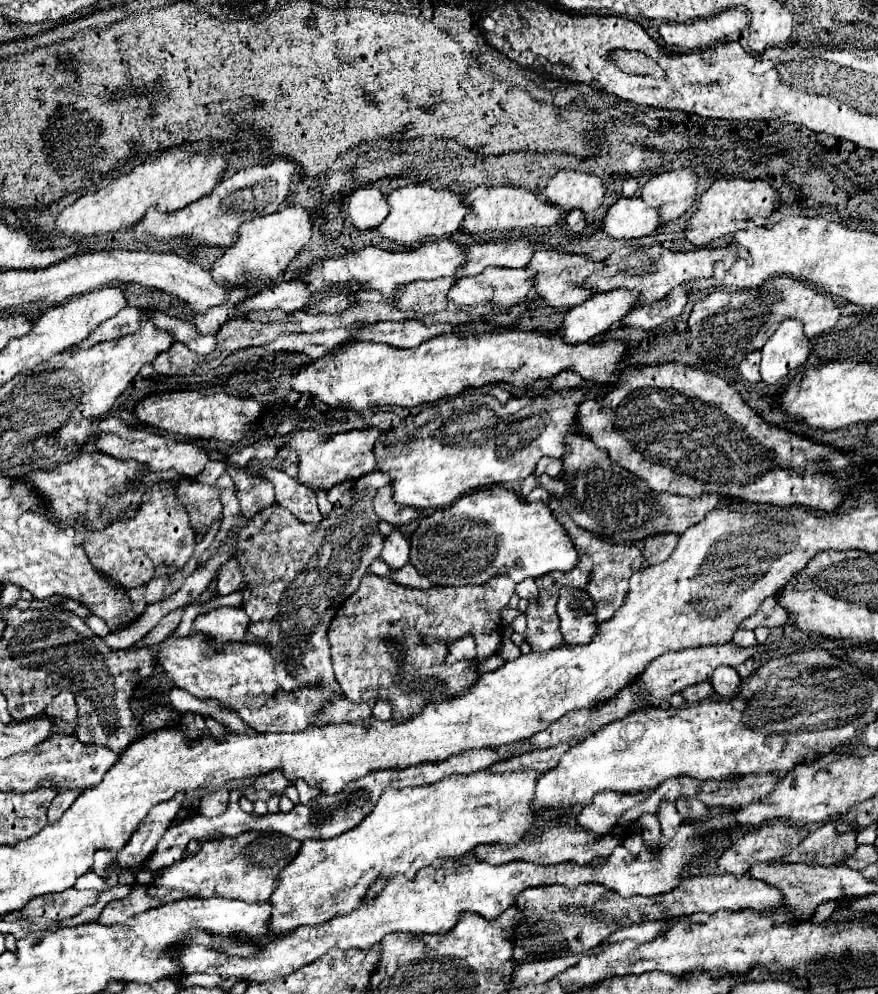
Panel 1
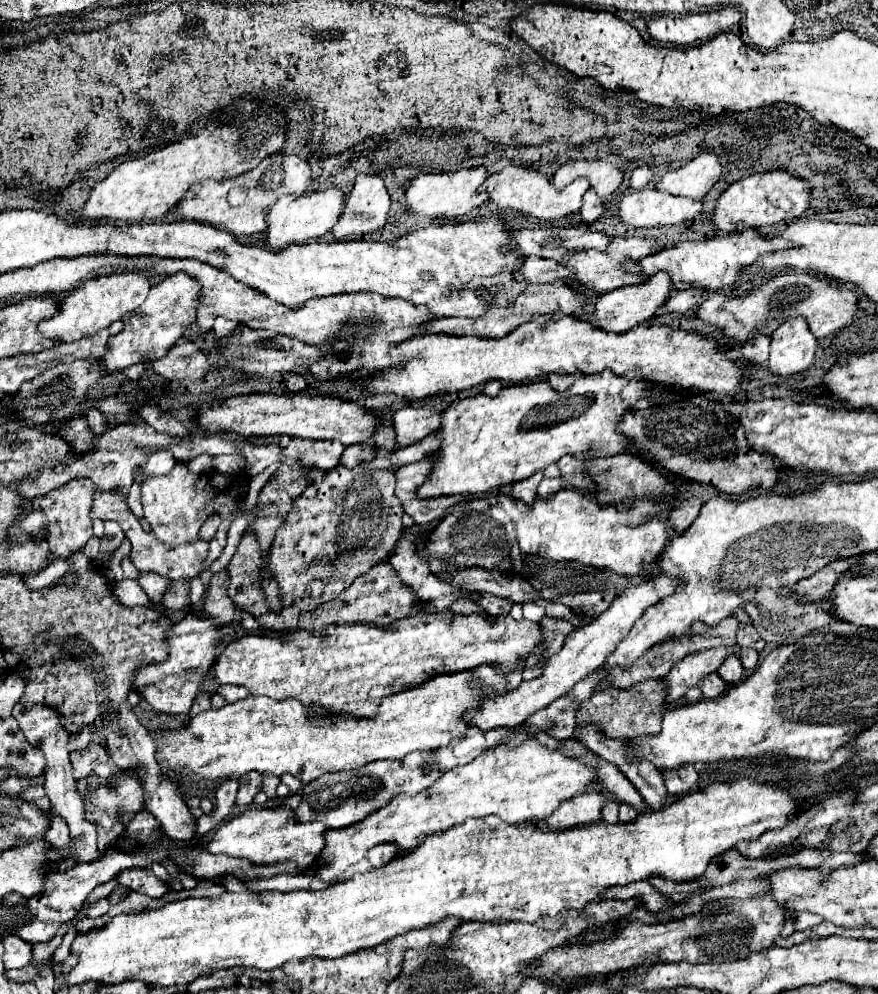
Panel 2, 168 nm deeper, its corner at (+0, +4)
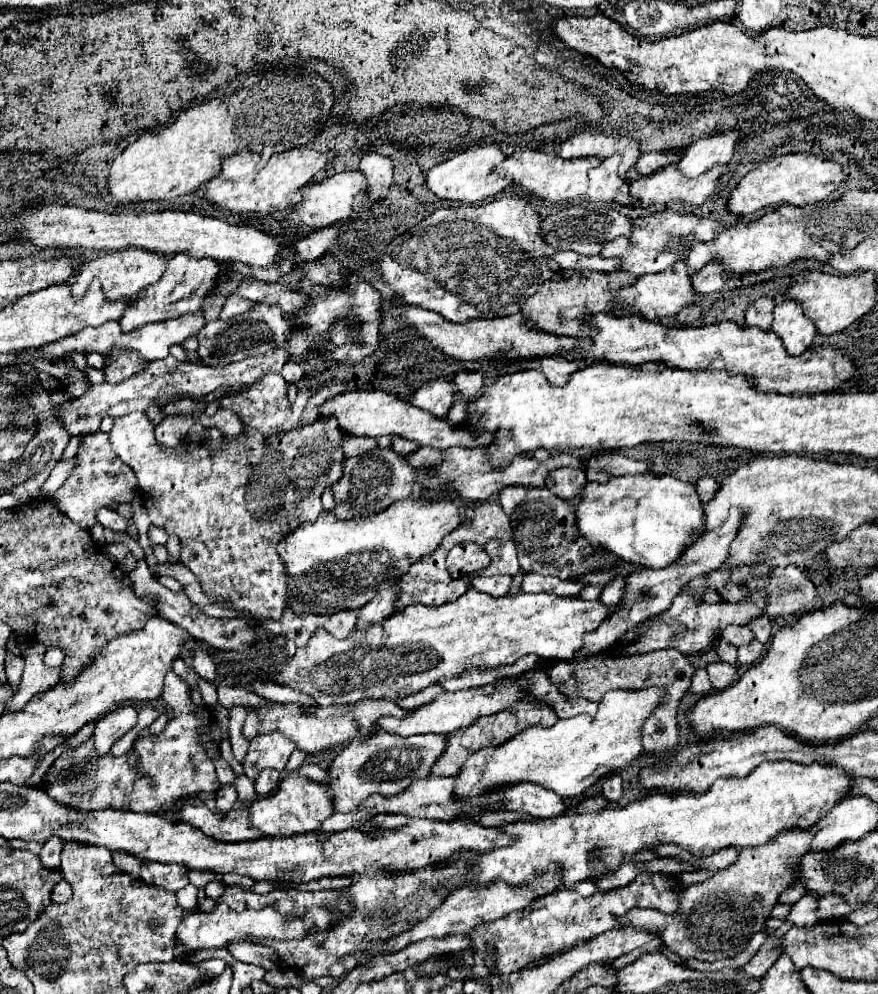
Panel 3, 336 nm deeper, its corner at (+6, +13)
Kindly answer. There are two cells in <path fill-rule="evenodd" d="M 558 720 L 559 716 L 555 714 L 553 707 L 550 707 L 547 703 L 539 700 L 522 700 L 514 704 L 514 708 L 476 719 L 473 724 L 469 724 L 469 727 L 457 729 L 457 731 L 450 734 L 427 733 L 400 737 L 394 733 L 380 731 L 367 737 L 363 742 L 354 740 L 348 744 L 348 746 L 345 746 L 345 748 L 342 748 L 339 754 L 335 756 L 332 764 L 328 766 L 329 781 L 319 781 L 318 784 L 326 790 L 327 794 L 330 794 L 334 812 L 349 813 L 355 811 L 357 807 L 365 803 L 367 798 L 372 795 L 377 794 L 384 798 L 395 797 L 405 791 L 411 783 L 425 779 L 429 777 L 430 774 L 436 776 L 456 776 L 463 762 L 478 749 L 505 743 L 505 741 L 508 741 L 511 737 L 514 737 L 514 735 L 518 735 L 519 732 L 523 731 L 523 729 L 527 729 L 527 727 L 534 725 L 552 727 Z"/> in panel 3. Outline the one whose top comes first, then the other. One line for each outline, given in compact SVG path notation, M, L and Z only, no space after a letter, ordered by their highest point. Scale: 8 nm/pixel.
M522 700L514 704L514 708L476 719L473 724L469 724L469 727L457 729L457 731L449 734L445 751L441 754L441 758L437 760L436 765L433 765L432 774L436 776L456 776L463 762L478 749L505 743L505 741L508 741L514 735L518 735L519 732L527 729L527 727L534 725L552 727L558 720L559 716L555 714L553 707L539 700Z
M380 731L378 733L372 734L371 736L367 737L367 739L364 739L363 742L360 742L360 740L354 740L348 746L345 746L345 748L342 748L340 750L339 754L337 754L334 758L334 761L330 766L328 766L328 774L329 774L329 781L319 781L319 785L326 790L327 794L330 794L332 798L332 803L334 807L334 812L336 813L349 813L352 811L355 811L357 807L361 806L367 798L371 797L372 795L381 795L381 797L384 798L390 798L395 797L396 795L399 795L399 793L402 793L405 791L411 783L415 781L419 781L420 779L425 779L426 777L429 777L430 774L432 774L432 767L433 765L436 765L437 760L441 758L441 754L445 751L445 746L448 741L449 734L438 734L438 733L427 733L427 734L413 734L409 735L409 737L400 737L399 735L396 735L394 733L386 733L385 731Z

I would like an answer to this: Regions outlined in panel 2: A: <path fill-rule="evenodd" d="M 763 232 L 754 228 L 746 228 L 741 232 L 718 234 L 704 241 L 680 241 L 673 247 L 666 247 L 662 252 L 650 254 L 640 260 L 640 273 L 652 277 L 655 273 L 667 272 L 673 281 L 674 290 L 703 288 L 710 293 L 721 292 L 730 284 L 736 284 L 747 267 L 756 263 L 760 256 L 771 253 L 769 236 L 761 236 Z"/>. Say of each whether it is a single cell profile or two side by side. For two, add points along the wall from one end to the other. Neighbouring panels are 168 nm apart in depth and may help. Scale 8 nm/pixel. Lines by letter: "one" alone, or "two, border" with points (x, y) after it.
A: one

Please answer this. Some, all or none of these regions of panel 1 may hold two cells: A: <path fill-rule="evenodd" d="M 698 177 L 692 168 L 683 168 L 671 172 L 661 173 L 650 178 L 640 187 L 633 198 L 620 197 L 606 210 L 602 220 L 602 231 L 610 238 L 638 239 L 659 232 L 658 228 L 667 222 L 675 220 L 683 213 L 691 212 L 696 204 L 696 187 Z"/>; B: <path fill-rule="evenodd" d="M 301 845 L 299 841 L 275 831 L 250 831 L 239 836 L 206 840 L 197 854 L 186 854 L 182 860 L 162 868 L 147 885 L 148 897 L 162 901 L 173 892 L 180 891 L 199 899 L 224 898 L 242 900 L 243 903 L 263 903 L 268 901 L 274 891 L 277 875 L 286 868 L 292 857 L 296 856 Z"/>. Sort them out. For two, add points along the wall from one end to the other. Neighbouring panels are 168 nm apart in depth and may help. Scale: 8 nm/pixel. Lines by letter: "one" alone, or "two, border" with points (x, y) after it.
A: two, border (637, 194), (656, 212), (660, 225)
B: one

